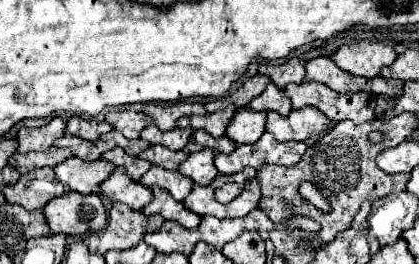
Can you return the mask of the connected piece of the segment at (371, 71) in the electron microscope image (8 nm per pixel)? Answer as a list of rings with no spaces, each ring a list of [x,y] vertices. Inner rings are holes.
[[[354,41],[342,45],[332,55],[332,59],[342,71],[372,79],[380,75],[382,67],[388,67],[398,57],[394,47],[396,47],[394,41],[374,41],[374,43]]]

